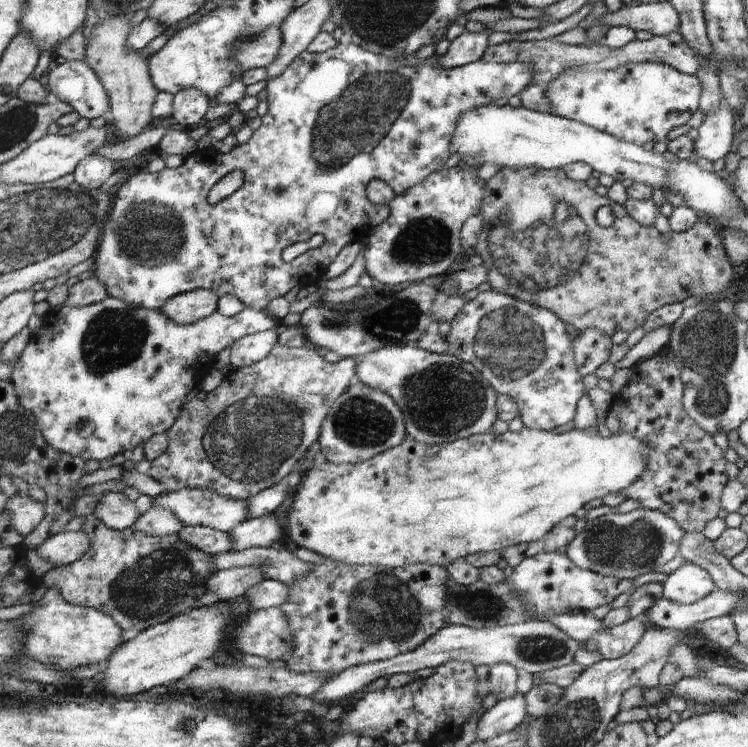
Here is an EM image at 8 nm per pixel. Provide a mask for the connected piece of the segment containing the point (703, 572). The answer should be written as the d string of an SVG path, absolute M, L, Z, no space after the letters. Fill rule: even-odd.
M684 563L666 578L663 598L682 605L692 605L708 597L715 588L715 580L706 569Z

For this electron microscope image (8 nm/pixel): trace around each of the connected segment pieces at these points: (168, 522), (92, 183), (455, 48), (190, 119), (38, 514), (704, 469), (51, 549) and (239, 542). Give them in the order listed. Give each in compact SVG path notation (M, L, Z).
M152 506L131 527L154 537L176 536L184 524L167 507Z
M93 153L92 156L88 156L88 159L85 159L75 169L73 176L80 186L90 192L94 192L99 190L114 172L110 159Z
M464 31L458 38L450 42L448 52L438 57L438 64L443 68L462 67L478 61L490 45L490 33L486 31L472 33Z
M187 89L173 96L171 117L180 126L190 130L204 124L209 108L209 99L206 95L195 89Z
M19 494L11 498L7 510L11 512L10 526L28 540L32 530L44 519L45 504Z
M667 346L655 358L636 366L630 384L621 390L619 399L612 403L606 426L611 433L632 433L650 446L648 468L644 476L639 477L639 480L622 494L637 500L643 508L662 512L686 533L703 533L720 512L720 494L728 482L726 460L724 451L714 444L713 436L692 420L683 408L682 374L676 366L675 357L676 352L672 352L672 348Z
M81 529L79 532L60 532L36 550L43 559L54 562L54 567L62 567L82 559L90 546L89 534Z
M270 515L250 518L228 534L233 541L233 551L242 551L251 547L269 548L283 538L283 535L286 536L285 528L280 527L278 520Z

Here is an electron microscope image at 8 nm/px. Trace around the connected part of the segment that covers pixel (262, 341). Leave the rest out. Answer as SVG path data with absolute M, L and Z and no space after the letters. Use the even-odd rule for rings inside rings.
M273 327L271 330L247 335L236 340L231 347L230 364L238 369L259 362L268 356L272 348L279 342L278 334L279 329Z

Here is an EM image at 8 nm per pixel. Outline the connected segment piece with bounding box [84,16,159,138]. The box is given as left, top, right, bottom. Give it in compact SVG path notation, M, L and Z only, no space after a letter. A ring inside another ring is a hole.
M108 16L106 21L100 23L99 20L90 32L90 42L86 46L86 58L84 58L84 61L96 72L110 96L112 123L120 134L130 138L148 132L158 123L152 108L159 92L149 69L150 56L144 58L140 50L131 51L127 47L132 30L129 24L131 18Z

